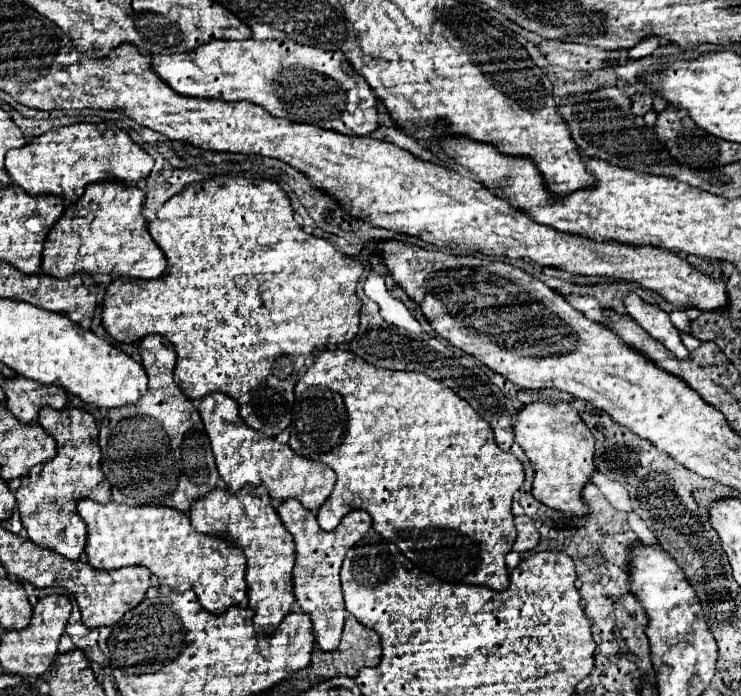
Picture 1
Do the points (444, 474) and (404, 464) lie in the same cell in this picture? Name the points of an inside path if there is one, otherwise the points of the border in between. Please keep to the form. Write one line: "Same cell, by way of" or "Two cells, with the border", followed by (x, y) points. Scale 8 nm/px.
Same cell, by way of (432, 466)

